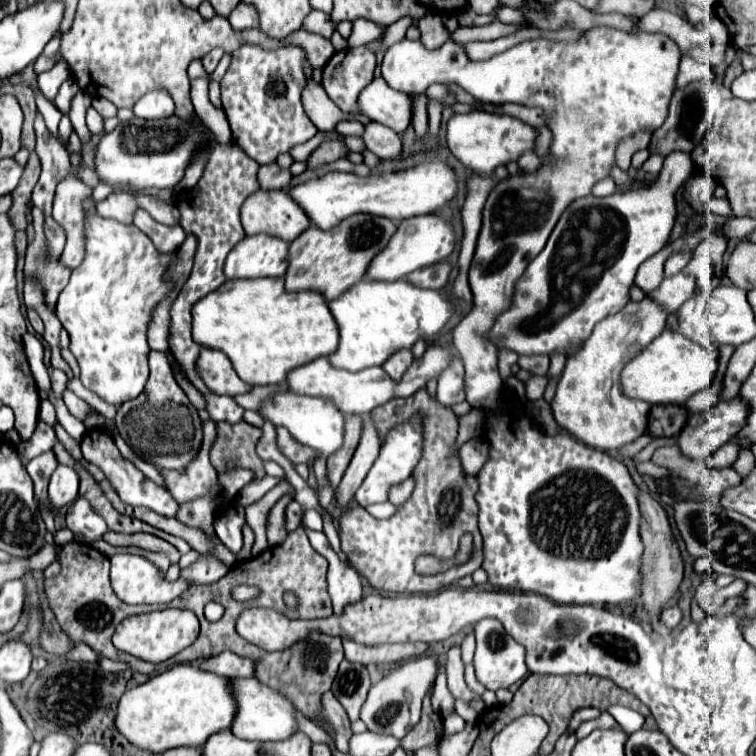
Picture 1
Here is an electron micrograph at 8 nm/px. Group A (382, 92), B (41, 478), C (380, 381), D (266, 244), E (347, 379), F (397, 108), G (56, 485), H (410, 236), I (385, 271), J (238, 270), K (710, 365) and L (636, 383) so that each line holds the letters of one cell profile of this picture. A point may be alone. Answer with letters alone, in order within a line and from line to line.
A F
B
C E
D J
G
H I
K L

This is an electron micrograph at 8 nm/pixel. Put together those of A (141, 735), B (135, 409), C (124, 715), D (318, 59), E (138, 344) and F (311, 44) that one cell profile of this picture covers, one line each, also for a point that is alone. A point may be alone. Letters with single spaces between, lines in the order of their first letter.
A C
B
D F
E

